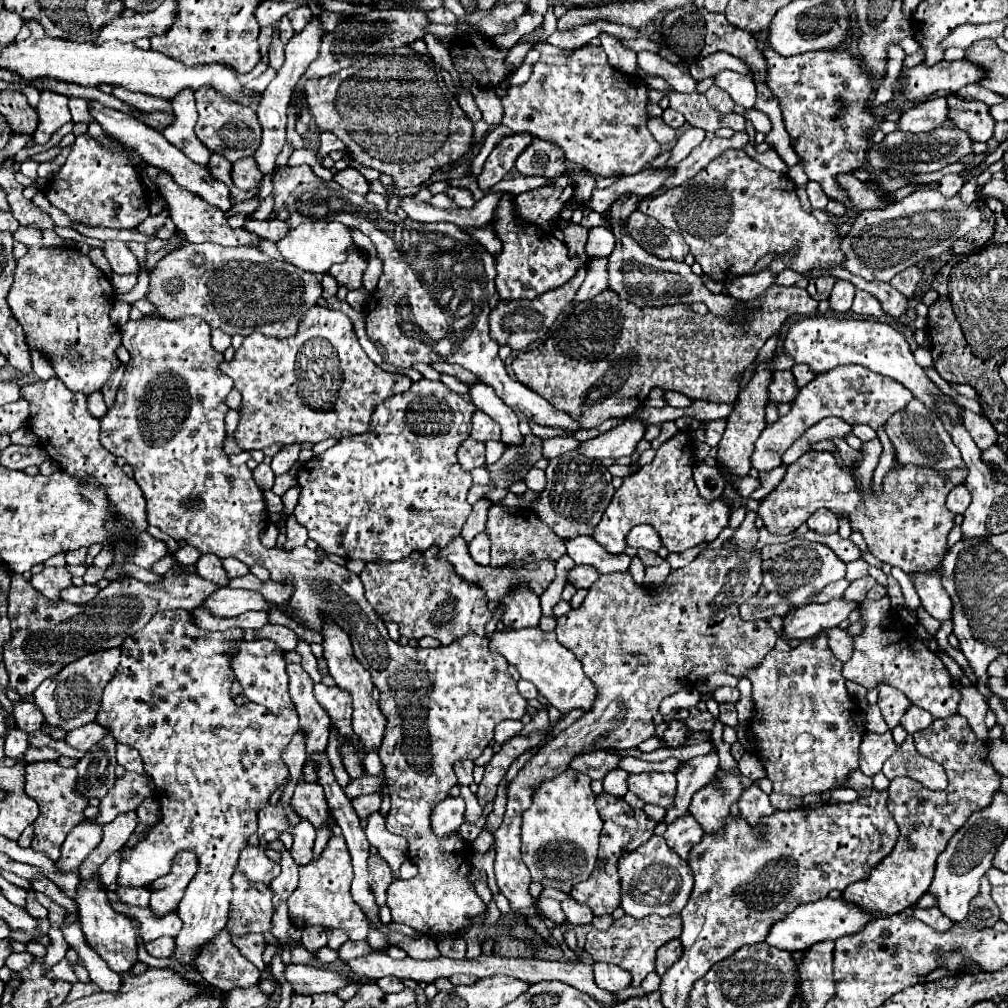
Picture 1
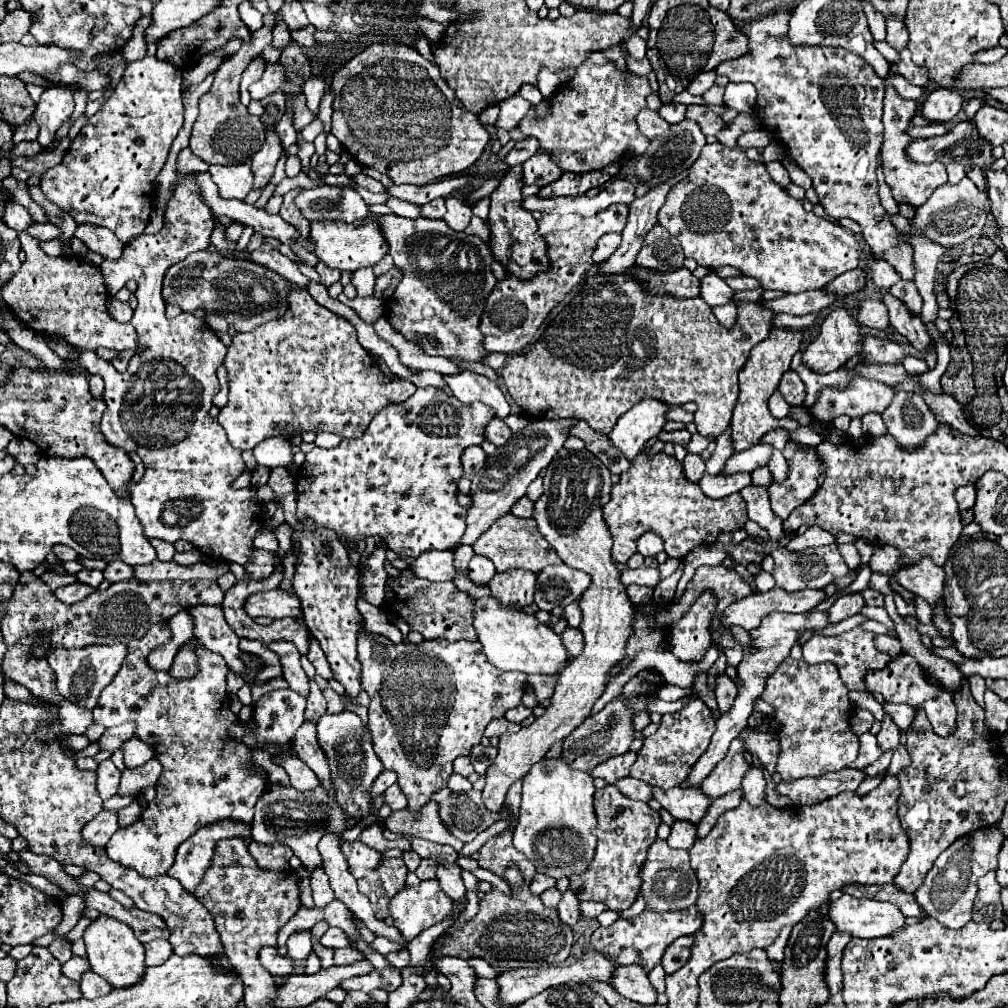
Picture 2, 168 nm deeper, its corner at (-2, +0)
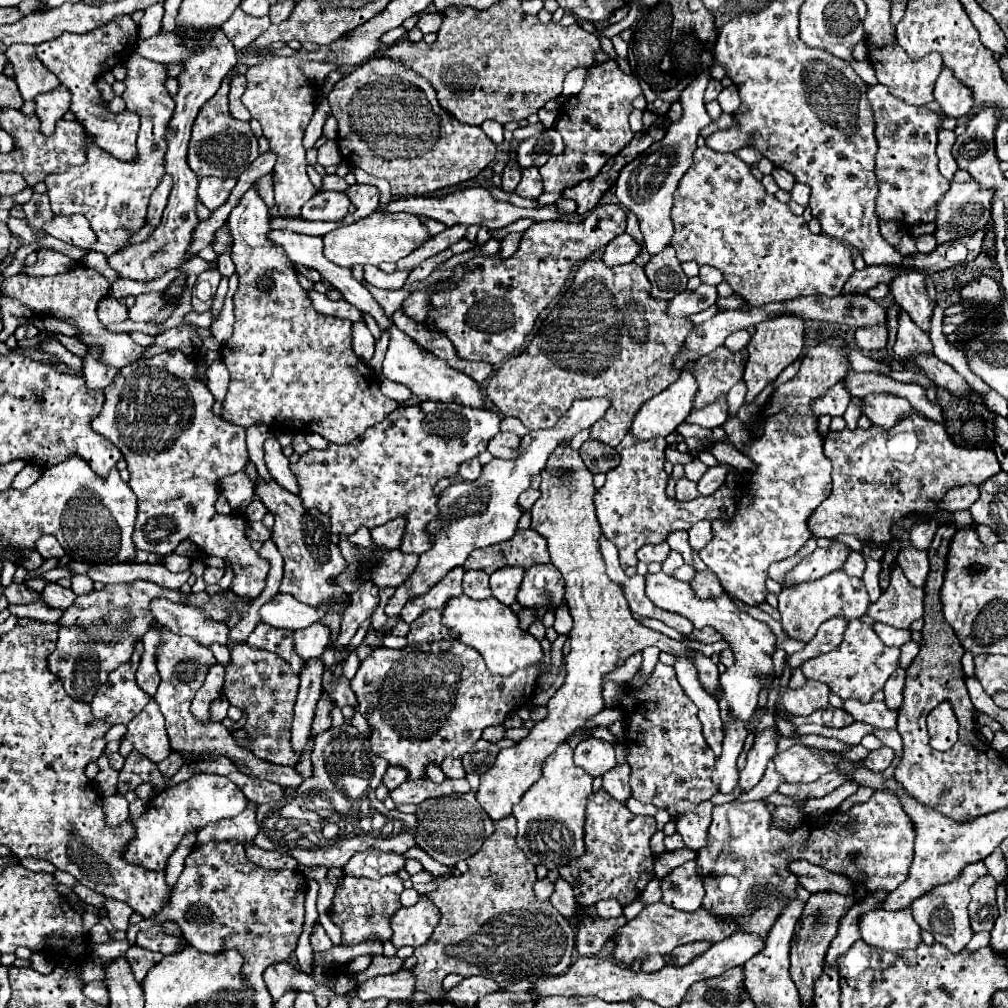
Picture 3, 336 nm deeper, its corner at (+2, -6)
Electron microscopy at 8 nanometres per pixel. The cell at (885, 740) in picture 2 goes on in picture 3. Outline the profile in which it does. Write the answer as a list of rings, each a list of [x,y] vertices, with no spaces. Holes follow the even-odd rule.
[[[881,747],[881,749],[877,749],[877,751],[871,751],[871,753],[867,755],[867,759],[863,761],[863,765],[865,765],[867,769],[871,769],[871,771],[885,771],[885,769],[891,765],[893,757],[895,757],[893,749]]]

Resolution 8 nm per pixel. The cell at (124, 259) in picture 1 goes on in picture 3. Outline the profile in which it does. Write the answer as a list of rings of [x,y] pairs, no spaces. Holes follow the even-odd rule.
[[[55,215],[53,221],[45,223],[41,227],[47,235],[61,239],[63,243],[87,249],[89,245],[93,245],[97,241],[93,229],[89,227],[89,221],[81,215],[73,215],[73,217],[63,217],[63,215]]]

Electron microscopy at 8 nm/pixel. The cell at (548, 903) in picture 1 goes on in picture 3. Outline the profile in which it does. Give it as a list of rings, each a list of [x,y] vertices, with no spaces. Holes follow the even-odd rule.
[[[545,877],[545,879],[539,879],[535,881],[535,895],[543,901],[543,899],[549,899],[553,893],[553,883]]]

